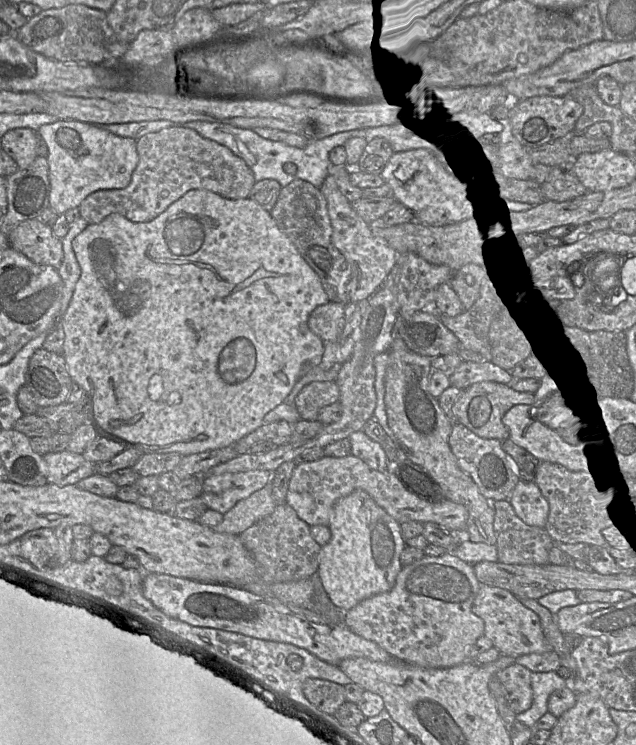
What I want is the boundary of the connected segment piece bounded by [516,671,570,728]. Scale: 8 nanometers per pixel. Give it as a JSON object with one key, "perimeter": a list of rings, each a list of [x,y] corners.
{"perimeter":[[[556,671],[532,672],[531,685],[533,703],[527,711],[516,715],[517,720],[529,728],[533,728],[536,722],[548,712],[550,695],[556,690],[570,686],[569,682],[559,676]]]}

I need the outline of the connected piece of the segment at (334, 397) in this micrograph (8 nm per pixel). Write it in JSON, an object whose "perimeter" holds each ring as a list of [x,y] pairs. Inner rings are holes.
{"perimeter":[[[314,381],[307,384],[296,397],[295,406],[302,419],[318,420],[320,409],[339,402],[336,381]]]}

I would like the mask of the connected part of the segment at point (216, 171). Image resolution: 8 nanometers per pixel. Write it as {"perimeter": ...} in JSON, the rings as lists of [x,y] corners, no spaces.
{"perimeter":[[[182,125],[164,128],[142,136],[137,140],[137,151],[139,161],[127,187],[97,190],[88,195],[80,204],[81,217],[89,224],[99,223],[113,213],[121,214],[132,222],[149,222],[193,189],[206,189],[228,199],[248,198],[256,183],[252,170],[242,158],[226,146],[205,138],[194,129]]]}

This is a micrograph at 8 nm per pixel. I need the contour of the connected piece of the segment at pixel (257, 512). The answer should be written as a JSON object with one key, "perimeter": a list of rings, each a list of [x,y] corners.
{"perimeter":[[[267,484],[250,497],[238,502],[225,515],[222,523],[213,527],[218,533],[240,535],[245,530],[267,517],[277,507],[272,497],[272,484]]]}

